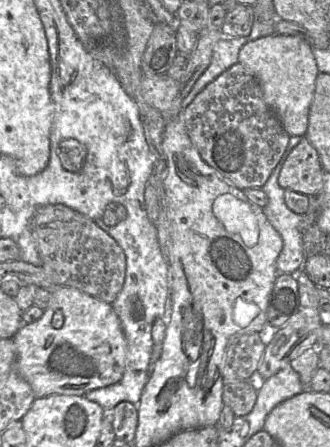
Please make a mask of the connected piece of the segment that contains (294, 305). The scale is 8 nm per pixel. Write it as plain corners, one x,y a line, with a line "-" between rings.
278,274
267,306
268,328
279,329
300,309
296,274

